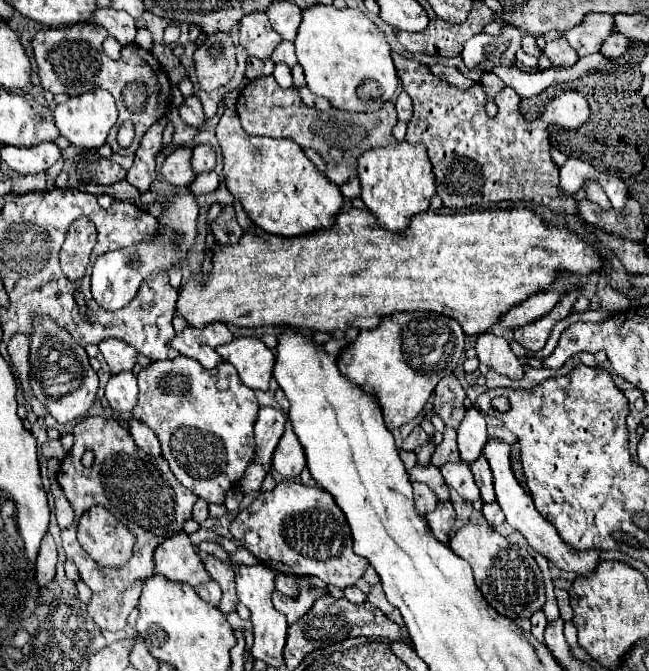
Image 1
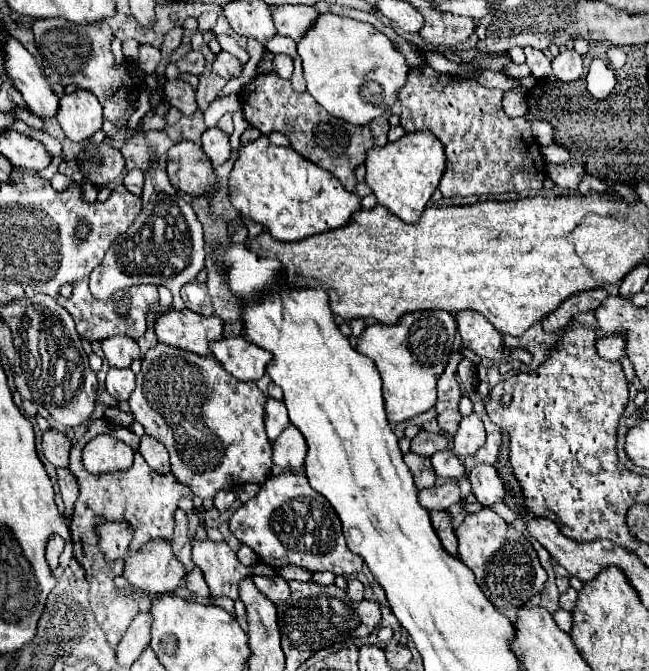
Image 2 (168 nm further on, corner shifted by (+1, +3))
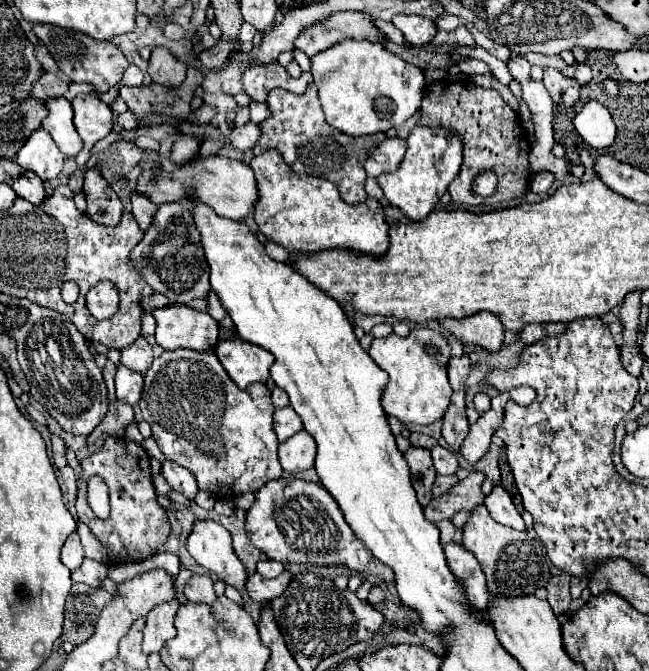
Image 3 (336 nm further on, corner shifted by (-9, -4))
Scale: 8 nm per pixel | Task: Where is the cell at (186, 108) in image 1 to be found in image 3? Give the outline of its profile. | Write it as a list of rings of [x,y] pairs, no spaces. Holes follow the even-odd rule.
[[[156,46],[148,60],[148,74],[152,82],[164,84],[168,88],[178,88],[186,78],[186,64],[182,64],[168,48]]]

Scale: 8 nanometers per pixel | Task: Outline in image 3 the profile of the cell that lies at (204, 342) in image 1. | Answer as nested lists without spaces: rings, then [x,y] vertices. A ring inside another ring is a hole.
[[[170,304],[154,308],[156,342],[164,350],[192,348],[198,352],[212,352],[218,344],[220,326],[206,312],[198,312],[186,304]]]

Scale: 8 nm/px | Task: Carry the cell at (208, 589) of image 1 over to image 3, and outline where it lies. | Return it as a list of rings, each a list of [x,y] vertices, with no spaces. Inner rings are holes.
[[[194,574],[184,586],[184,594],[190,602],[196,604],[212,604],[216,600],[212,580],[206,574]]]

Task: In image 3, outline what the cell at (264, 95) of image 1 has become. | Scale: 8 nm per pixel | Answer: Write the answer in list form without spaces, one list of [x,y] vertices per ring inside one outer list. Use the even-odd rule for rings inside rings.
[[[308,86],[304,94],[296,96],[288,90],[276,88],[268,94],[268,106],[272,110],[272,118],[264,120],[260,124],[262,136],[254,146],[254,154],[262,154],[270,148],[280,150],[284,162],[296,172],[296,174],[308,174],[316,178],[330,180],[338,186],[340,196],[348,204],[358,204],[366,200],[364,182],[366,172],[362,172],[366,154],[372,146],[378,146],[386,136],[382,132],[370,134],[370,136],[348,136],[344,132],[332,130],[328,122],[324,122],[324,114],[320,110],[316,86]]]

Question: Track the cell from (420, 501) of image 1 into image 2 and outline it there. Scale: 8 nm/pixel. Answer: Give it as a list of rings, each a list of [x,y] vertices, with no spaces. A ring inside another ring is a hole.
[[[448,481],[440,487],[428,487],[428,489],[420,489],[418,491],[418,501],[424,509],[428,511],[434,511],[434,509],[440,509],[440,511],[446,511],[450,505],[458,503],[460,501],[460,489],[458,489],[458,483],[454,481]]]

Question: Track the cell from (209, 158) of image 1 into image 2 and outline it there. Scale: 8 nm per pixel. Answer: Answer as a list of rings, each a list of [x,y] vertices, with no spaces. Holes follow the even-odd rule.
[[[218,127],[204,131],[204,135],[202,135],[202,151],[208,155],[212,167],[216,169],[218,165],[222,165],[230,157],[228,137]]]

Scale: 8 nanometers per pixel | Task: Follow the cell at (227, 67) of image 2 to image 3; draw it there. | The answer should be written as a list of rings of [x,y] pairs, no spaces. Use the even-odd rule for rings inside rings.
[[[278,62],[266,66],[250,66],[242,78],[244,92],[256,102],[264,102],[268,92],[274,88],[284,88],[294,94],[302,94],[310,82],[312,82],[310,72],[304,72],[300,78],[294,80]]]

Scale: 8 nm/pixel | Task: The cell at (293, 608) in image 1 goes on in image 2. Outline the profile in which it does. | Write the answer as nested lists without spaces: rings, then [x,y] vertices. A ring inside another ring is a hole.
[[[252,575],[256,587],[266,595],[270,597],[276,605],[278,603],[286,603],[286,599],[290,599],[290,587],[288,587],[288,581],[284,577],[262,577],[262,575]]]

